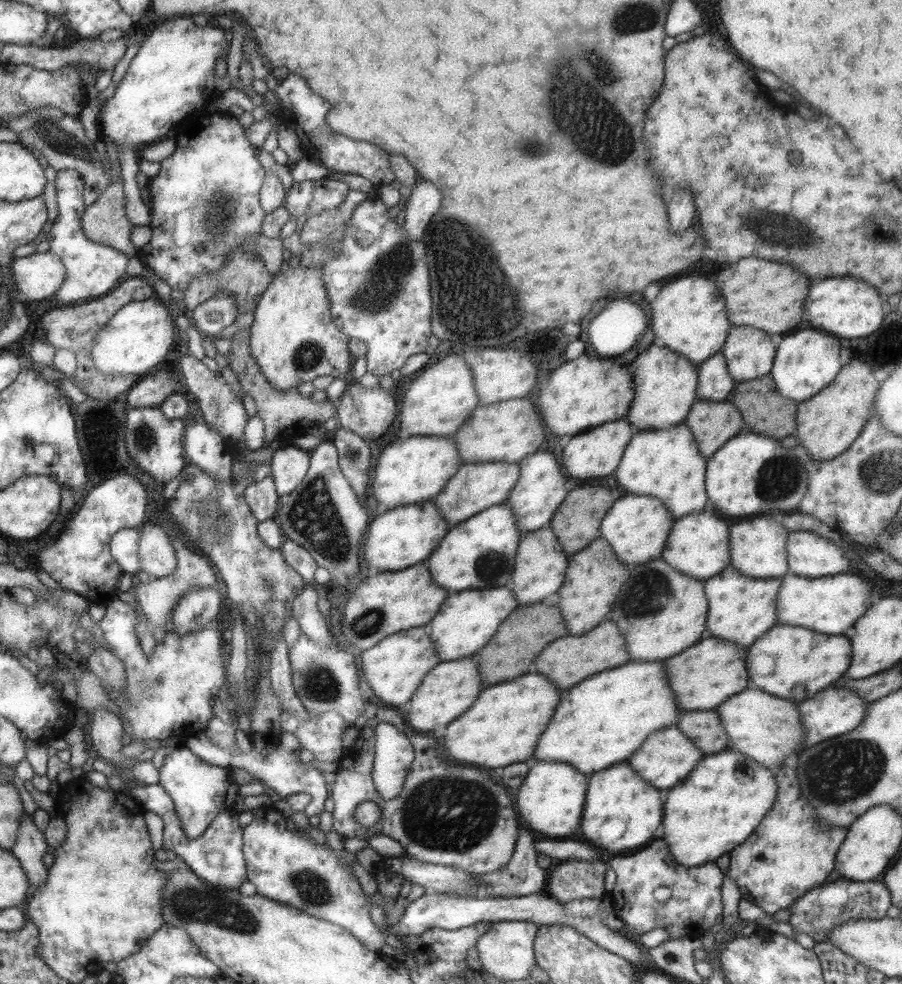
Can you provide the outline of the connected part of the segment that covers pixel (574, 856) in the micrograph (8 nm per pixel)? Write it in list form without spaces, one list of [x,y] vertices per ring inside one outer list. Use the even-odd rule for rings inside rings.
[[[542,840],[536,842],[535,848],[538,853],[546,854],[558,860],[583,860],[593,861],[598,856],[598,850],[590,844],[578,842],[578,840]]]

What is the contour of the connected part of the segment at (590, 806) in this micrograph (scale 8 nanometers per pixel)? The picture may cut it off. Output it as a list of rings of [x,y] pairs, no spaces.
[[[628,760],[589,775],[586,804],[582,814],[582,834],[594,846],[608,852],[641,850],[655,839],[654,832],[662,824],[663,789],[648,784],[634,772]]]

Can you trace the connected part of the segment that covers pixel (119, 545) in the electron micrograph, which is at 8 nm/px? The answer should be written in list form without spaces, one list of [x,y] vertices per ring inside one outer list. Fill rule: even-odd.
[[[122,528],[111,536],[110,551],[123,572],[137,576],[141,571],[138,559],[140,529]]]

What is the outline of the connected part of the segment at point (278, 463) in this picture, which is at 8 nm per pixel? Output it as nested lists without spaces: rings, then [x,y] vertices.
[[[293,443],[273,453],[270,474],[281,498],[291,494],[304,481],[310,466],[310,455],[310,451]]]

